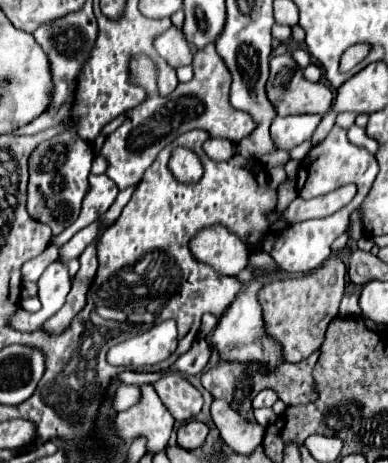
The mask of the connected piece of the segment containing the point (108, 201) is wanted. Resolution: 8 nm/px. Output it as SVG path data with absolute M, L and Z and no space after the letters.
M91 174L89 176L89 190L83 198L83 208L79 218L71 224L75 232L79 232L81 228L89 226L91 222L95 222L103 212L109 210L109 206L115 202L117 198L117 186L115 182L107 176L107 174Z

